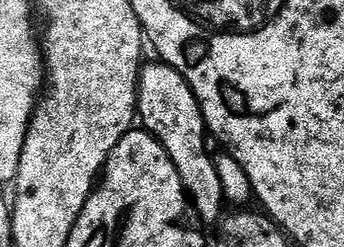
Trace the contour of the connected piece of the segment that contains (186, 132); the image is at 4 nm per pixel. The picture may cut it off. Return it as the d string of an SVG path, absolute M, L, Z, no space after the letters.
M168 64L163 68L152 68L152 72L148 72L148 84L144 84L144 117L139 123L142 124L145 120L148 120L148 125L143 127L143 131L160 142L169 152L185 184L195 215L200 215L208 224L216 223L220 211L226 207L223 190L225 177L216 169L215 162L208 157L208 148L204 145L204 115L192 87L181 72Z

